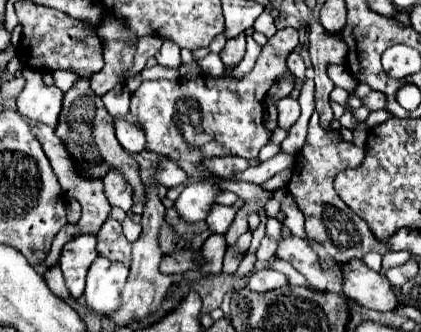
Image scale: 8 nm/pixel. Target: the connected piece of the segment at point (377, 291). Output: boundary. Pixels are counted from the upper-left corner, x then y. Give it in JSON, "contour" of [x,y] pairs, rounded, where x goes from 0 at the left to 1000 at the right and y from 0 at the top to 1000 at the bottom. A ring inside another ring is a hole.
{"contour":[[[857,783],[800,795],[796,813],[815,825],[815,886],[862,928],[924,940],[938,934],[948,904],[914,831],[872,807]],[[819,807],[819,819],[810,819]]]}

